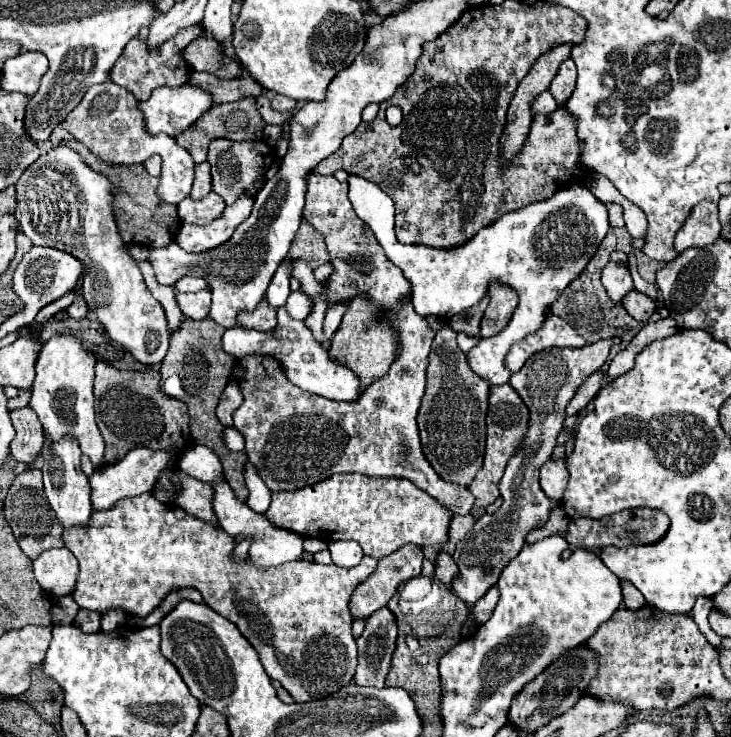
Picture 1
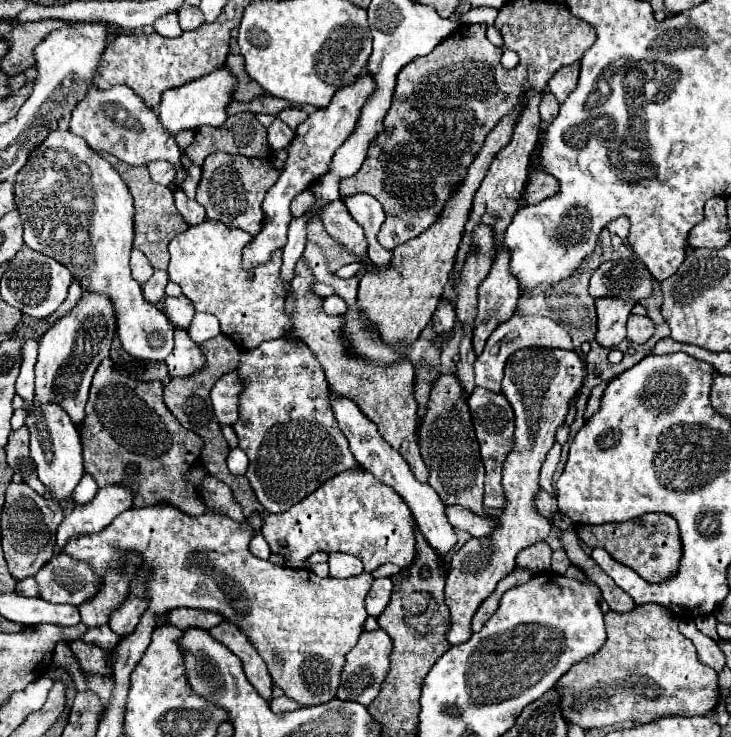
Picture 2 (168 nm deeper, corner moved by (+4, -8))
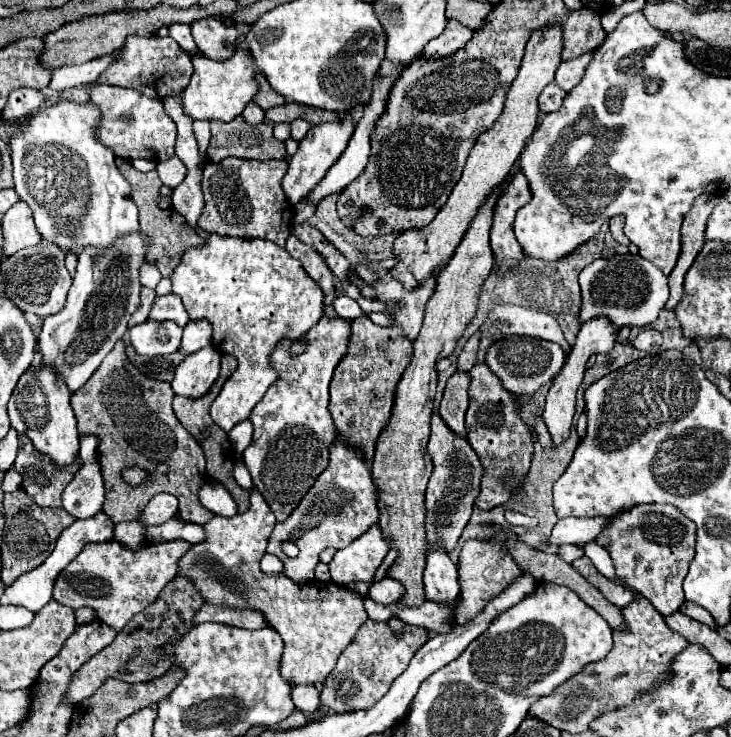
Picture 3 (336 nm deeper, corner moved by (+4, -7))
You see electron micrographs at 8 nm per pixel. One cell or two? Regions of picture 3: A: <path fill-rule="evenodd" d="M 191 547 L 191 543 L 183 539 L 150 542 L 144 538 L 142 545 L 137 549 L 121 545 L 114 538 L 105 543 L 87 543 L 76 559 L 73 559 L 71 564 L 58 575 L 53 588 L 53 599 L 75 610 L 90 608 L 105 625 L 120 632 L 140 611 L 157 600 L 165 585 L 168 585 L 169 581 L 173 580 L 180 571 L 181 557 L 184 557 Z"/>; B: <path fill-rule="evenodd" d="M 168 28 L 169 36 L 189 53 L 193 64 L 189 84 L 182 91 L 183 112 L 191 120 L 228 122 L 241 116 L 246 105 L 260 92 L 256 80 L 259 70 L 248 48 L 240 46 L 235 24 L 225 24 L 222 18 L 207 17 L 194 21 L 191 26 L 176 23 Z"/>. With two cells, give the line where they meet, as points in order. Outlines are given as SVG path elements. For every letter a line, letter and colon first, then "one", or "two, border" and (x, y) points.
A: one
B: two, border (190, 26), (191, 36), (196, 47), (212, 60), (226, 60), (240, 46)

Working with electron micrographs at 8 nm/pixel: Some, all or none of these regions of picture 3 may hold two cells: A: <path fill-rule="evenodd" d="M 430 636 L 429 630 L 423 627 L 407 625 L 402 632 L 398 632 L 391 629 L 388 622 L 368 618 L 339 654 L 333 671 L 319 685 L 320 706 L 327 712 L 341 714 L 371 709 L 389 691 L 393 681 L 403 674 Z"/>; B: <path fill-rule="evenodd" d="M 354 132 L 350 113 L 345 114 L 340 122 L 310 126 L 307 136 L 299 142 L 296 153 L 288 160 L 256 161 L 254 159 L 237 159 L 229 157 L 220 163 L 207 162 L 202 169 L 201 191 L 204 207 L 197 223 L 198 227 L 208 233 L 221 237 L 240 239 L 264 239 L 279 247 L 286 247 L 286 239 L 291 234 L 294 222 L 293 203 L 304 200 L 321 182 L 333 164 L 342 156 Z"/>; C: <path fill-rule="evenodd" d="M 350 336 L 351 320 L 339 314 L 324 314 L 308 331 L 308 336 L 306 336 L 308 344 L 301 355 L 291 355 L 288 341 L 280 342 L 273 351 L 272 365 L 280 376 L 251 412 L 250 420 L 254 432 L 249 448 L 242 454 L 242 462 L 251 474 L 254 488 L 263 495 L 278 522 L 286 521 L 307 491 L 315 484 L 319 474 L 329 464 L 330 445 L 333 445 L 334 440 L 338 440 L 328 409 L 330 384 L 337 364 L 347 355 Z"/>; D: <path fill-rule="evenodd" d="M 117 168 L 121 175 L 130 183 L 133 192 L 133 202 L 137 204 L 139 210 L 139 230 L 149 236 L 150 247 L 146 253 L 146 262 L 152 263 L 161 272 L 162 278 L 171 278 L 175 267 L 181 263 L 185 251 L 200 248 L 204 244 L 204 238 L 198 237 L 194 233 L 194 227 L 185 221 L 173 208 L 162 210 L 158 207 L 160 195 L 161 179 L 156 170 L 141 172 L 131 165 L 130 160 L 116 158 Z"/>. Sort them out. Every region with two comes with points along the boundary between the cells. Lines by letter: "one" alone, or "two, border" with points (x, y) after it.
A: one
B: two, border (288, 160), (286, 171), (280, 181), (280, 187), (284, 195), (292, 203)
C: one
D: one

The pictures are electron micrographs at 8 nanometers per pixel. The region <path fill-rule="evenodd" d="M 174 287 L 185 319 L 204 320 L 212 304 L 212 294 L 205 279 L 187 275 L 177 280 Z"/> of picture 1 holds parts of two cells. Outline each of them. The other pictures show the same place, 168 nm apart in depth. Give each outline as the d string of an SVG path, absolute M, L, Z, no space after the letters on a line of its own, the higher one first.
M187 275L184 276L184 278L177 280L174 287L176 289L176 293L192 293L208 288L208 285L204 278Z
M208 288L192 293L176 293L176 299L181 313L190 320L204 320L212 304L212 294Z

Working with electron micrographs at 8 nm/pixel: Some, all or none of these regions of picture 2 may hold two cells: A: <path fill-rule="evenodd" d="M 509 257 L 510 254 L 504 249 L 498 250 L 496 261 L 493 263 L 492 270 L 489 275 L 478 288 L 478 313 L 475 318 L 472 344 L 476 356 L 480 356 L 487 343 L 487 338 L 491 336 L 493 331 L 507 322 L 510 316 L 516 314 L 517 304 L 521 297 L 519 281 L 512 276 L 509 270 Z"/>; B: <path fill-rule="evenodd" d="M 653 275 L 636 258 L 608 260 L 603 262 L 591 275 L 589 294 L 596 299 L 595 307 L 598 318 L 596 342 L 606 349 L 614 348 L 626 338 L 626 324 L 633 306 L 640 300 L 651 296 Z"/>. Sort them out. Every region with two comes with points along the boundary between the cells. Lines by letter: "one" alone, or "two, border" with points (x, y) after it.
A: one
B: two, border (596, 299), (609, 295), (632, 299), (635, 303)

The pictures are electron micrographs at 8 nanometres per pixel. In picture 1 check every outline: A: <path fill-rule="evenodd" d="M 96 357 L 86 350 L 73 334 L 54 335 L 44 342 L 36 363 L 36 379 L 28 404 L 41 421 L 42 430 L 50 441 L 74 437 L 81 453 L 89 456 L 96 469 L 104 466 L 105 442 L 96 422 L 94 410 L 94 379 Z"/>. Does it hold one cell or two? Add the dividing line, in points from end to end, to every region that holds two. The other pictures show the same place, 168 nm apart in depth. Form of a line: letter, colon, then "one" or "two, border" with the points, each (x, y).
A: one

